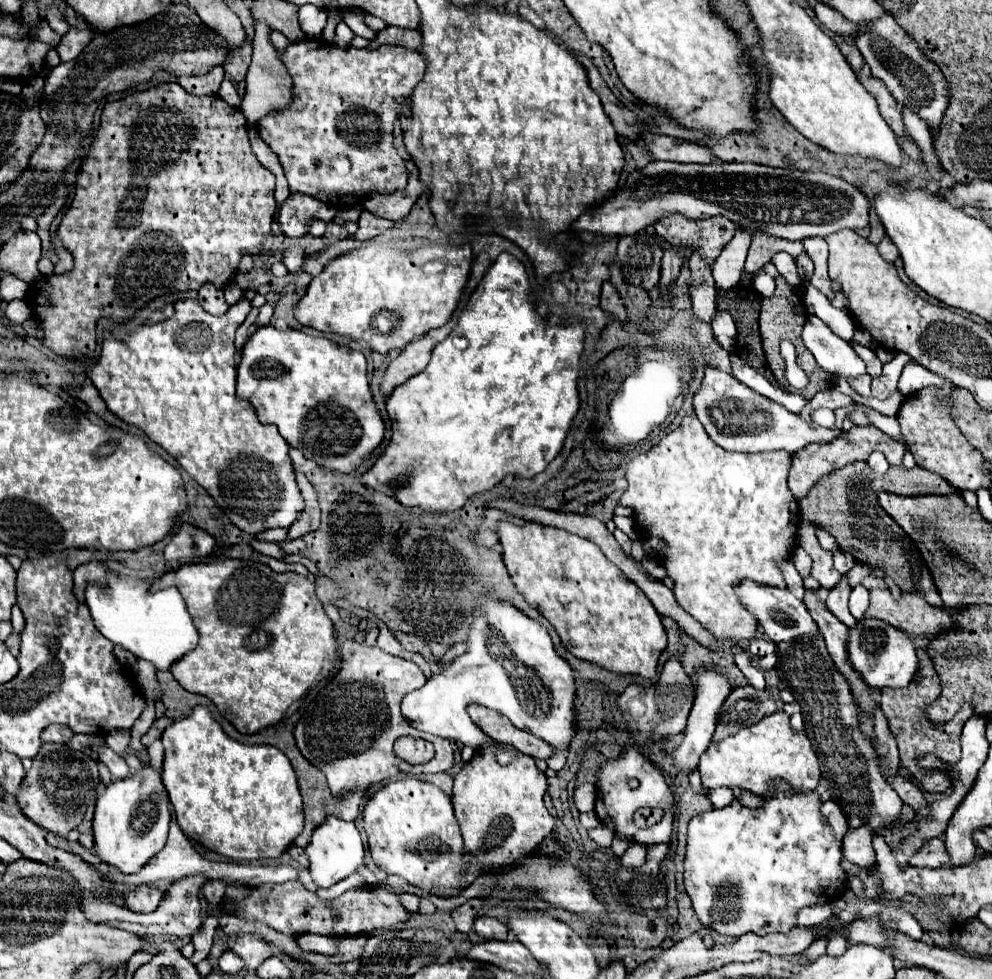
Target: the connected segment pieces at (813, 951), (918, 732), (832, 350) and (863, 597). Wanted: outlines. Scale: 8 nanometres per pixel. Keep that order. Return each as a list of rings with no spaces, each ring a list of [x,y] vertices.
[[[819,937],[819,939],[815,939],[815,941],[809,945],[809,949],[803,951],[803,959],[813,961],[813,959],[821,957],[821,955],[825,953],[825,949],[827,949],[827,939],[825,939],[825,937]]]
[[[919,649],[917,653],[919,653],[919,659],[921,659],[921,671],[917,673],[917,679],[913,679],[913,683],[909,683],[909,687],[905,687],[905,689],[881,689],[879,705],[881,705],[883,715],[889,721],[889,729],[893,733],[893,737],[897,739],[897,747],[899,747],[899,755],[901,755],[901,767],[913,779],[917,779],[917,783],[923,791],[943,793],[951,787],[951,779],[947,779],[947,775],[941,773],[941,771],[921,769],[919,759],[925,753],[933,753],[943,763],[955,763],[955,759],[961,757],[961,745],[959,745],[961,729],[963,729],[965,721],[969,717],[973,717],[973,707],[969,703],[965,703],[961,707],[961,711],[957,711],[957,715],[951,721],[941,723],[941,725],[931,723],[929,717],[927,717],[927,709],[941,695],[941,679],[937,675],[935,665],[933,665],[931,657],[927,655],[927,651]]]
[[[815,315],[807,317],[801,338],[823,371],[845,373],[845,377],[851,379],[859,379],[867,373],[863,359],[853,351],[853,347],[833,335]]]
[[[857,585],[853,591],[851,591],[851,597],[849,597],[849,611],[855,619],[861,619],[865,609],[869,607],[869,591],[861,585]]]

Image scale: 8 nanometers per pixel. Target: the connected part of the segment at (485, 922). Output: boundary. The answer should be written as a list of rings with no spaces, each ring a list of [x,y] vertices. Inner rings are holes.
[[[477,917],[475,919],[475,931],[481,939],[499,939],[499,941],[505,941],[509,939],[509,929],[505,923],[493,919],[493,917]]]

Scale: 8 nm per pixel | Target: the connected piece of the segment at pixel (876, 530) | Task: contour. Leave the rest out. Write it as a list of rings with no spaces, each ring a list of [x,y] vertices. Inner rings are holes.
[[[857,461],[837,471],[831,471],[829,475],[823,475],[811,487],[809,495],[799,501],[799,511],[805,521],[811,521],[831,533],[837,539],[839,549],[851,553],[855,561],[879,567],[887,577],[891,577],[899,585],[901,591],[917,591],[929,605],[941,607],[941,595],[917,545],[879,505],[877,497],[881,491],[893,495],[951,495],[957,489],[949,487],[949,483],[941,479],[941,475],[921,467],[889,467],[887,473],[881,475],[875,473],[867,463]]]

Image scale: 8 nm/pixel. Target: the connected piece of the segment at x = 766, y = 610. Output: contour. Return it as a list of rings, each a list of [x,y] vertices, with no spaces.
[[[745,579],[739,583],[737,593],[741,595],[741,603],[745,603],[745,607],[749,607],[749,611],[753,611],[759,625],[763,627],[763,631],[769,635],[769,639],[773,643],[783,643],[783,641],[791,641],[797,637],[811,637],[811,639],[819,637],[817,623],[809,615],[805,603],[799,601],[791,591],[765,587],[765,585],[759,585],[759,583]]]

